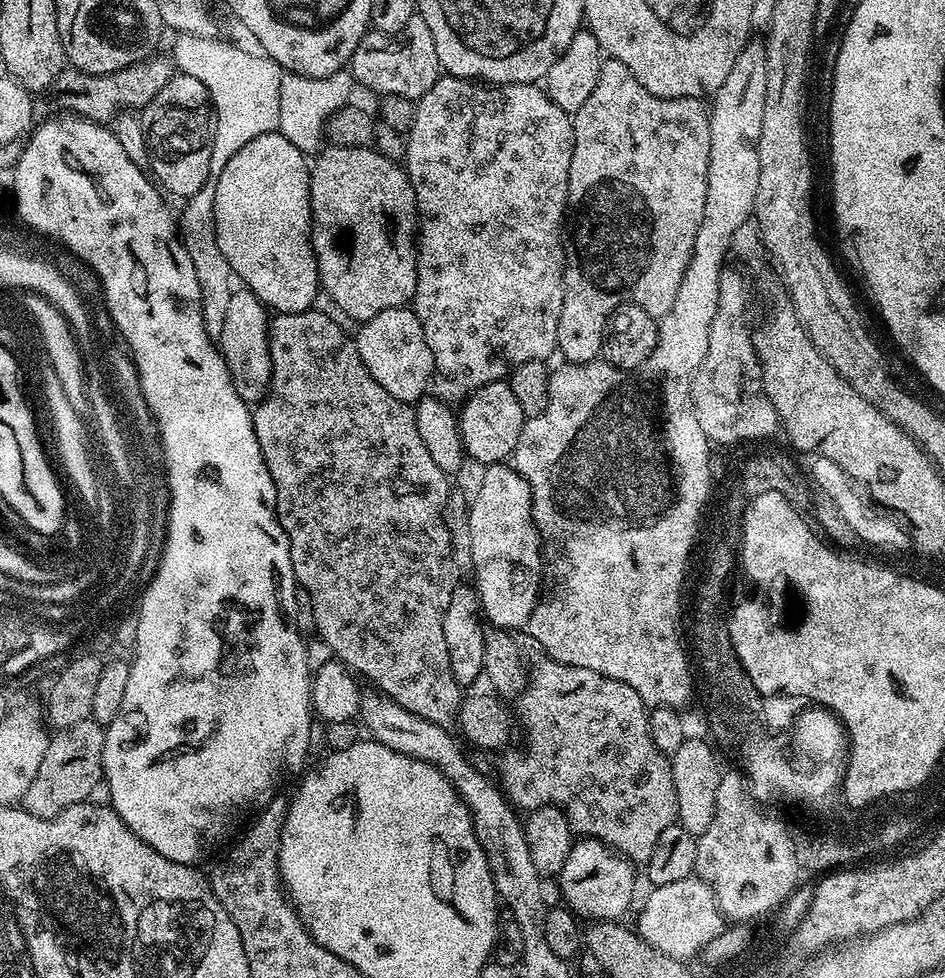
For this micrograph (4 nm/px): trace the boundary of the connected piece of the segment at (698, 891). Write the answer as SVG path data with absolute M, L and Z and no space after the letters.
M693 874L682 878L682 882L666 882L666 886L655 886L651 891L652 893L644 900L644 909L640 912L638 931L647 944L662 950L662 954L675 960L691 961L691 956L699 957L703 953L704 947L710 942L714 942L717 934L724 931L726 917L716 904L714 890L699 876Z

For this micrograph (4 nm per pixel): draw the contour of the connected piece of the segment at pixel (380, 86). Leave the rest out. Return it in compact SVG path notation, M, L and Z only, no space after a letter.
M417 14L402 31L395 34L369 30L354 50L350 73L357 85L360 83L380 96L401 96L413 102L419 100L442 74L430 26L426 26L424 19Z

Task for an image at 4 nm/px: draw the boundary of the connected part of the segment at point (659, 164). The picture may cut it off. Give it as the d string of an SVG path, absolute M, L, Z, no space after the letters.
M611 58L605 59L603 66L598 74L598 82L594 86L594 91L590 93L590 98L586 98L586 102L582 102L580 109L575 112L572 125L574 126L574 158L570 158L570 182L568 183L568 206L567 215L572 220L572 233L569 231L566 236L566 247L564 250L564 297L562 298L562 315L558 317L558 338L556 346L559 355L564 355L563 359L569 364L590 364L593 363L601 355L604 347L604 333L608 327L608 318L614 309L620 304L637 304L642 306L642 310L646 310L646 314L657 318L665 316L670 310L670 306L674 306L674 298L678 296L678 286L682 284L682 274L686 274L686 266L690 262L690 254L694 248L694 238L698 232L698 226L702 222L702 214L706 206L706 182L708 181L708 167L710 166L710 122L708 117L709 109L706 107L703 99L691 96L690 98L662 98L650 94L650 90L646 90L638 82L638 78L634 78L634 74L630 74L630 70L626 70L626 66L622 66L622 62Z

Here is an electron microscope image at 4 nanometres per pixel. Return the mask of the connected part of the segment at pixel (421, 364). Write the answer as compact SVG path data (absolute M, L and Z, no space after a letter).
M411 307L382 310L382 314L374 314L374 318L363 321L359 328L360 333L354 336L356 349L378 386L386 386L394 398L409 402L419 400L429 391L434 380L432 355L422 330L422 322L418 322Z

